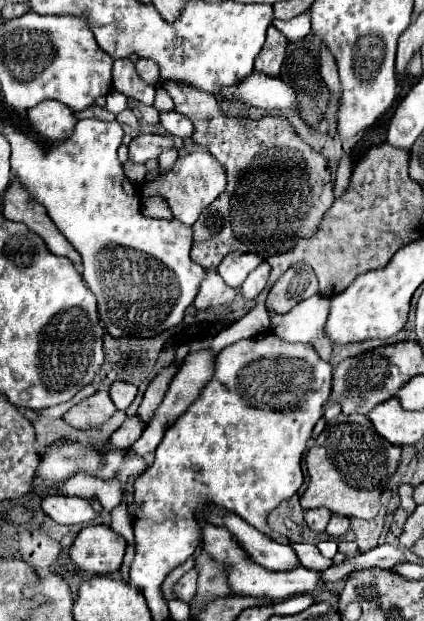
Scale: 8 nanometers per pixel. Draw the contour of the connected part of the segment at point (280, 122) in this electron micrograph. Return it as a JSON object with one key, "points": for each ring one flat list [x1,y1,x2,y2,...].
{"points":[[212,108,212,116,196,124,192,140,208,148,208,152,216,156,216,160,224,166,228,174,226,190,200,214,200,218,192,226,194,244,190,258,206,270,216,270,222,258,234,250,254,252,264,258,290,250,296,240,306,238,316,230,324,212,334,202,334,184,326,158,314,152,306,142,302,142,290,122,282,116,266,116,262,120,238,120,224,116,220,108]]}

